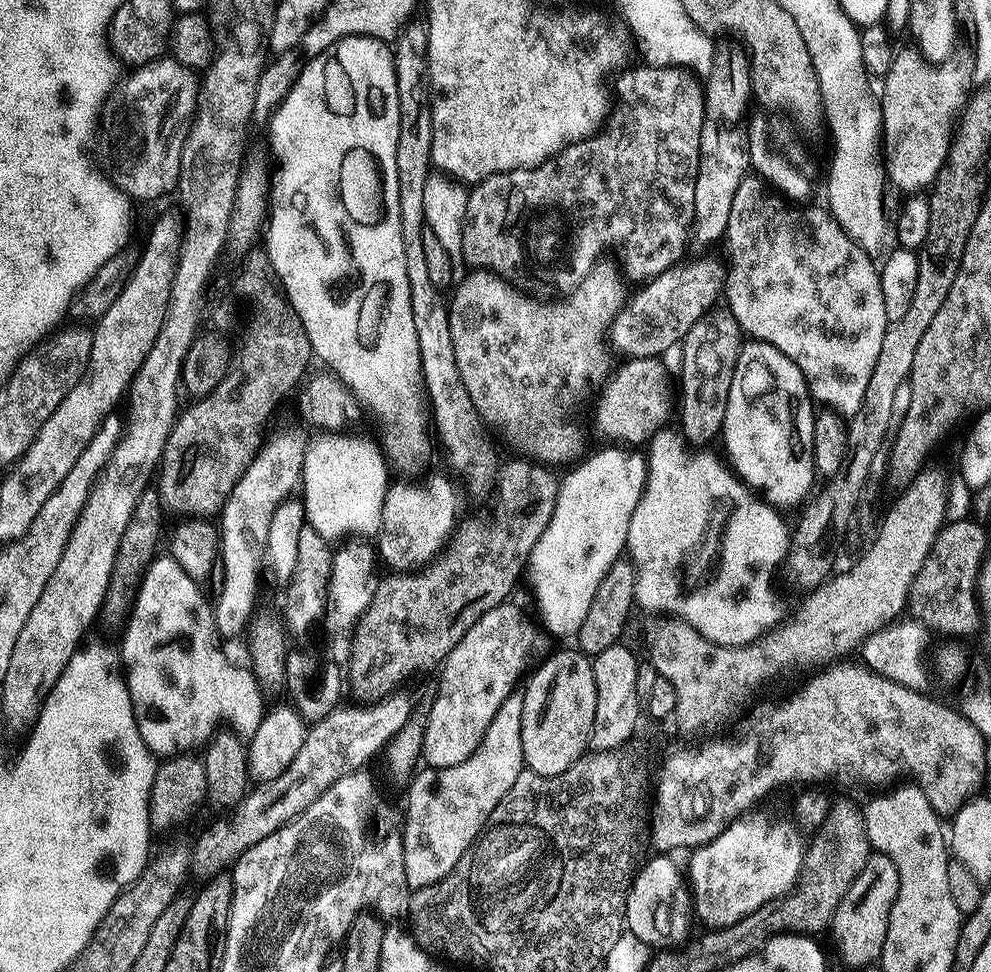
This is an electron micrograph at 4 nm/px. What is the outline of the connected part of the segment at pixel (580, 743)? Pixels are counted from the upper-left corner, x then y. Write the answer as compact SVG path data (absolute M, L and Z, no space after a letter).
M579 650L556 652L532 677L529 675L528 688L523 689L522 706L522 754L529 772L543 776L562 774L576 760L589 751L594 726L594 706L598 702L592 660Z

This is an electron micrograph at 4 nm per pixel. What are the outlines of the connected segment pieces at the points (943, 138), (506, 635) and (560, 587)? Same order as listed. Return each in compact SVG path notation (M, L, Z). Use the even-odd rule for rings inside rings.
M915 47L904 48L892 60L888 77L884 80L884 92L879 93L884 135L882 137L882 156L886 161L886 176L904 191L916 194L935 184L936 176L948 157L948 147L952 145L954 118L959 117L973 91L972 69L966 63L949 58L940 64L930 64Z
M513 602L486 610L470 630L450 650L439 669L440 685L432 696L432 709L426 722L422 760L429 768L458 766L482 742L486 726L498 714L498 706L525 675L524 667L544 648L545 633Z
M619 447L604 448L592 457L581 459L559 481L556 489L556 505L554 514L542 530L542 538L534 542L534 550L528 556L526 580L536 595L538 610L543 629L551 635L562 638L575 637L580 632L583 619L590 610L590 602L594 602L596 592L602 581L609 579L610 573L617 567L616 559L623 557L628 543L628 527L634 514L634 506L644 489L646 464L636 456L627 456Z

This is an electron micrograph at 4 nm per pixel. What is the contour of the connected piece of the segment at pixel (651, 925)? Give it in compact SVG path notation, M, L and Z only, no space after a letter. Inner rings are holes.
M668 854L649 857L638 869L633 884L628 890L625 908L625 925L638 939L653 949L682 943L694 924L694 901L681 867ZM665 942L670 944L665 944Z

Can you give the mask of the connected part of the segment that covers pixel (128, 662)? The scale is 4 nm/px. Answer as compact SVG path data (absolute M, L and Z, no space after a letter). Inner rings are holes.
M163 554L157 555L155 560L153 560L152 564L149 565L145 571L144 579L140 584L139 593L136 595L135 605L127 620L126 629L122 634L122 636L124 636L124 642L121 646L118 646L119 653L122 655L122 668L126 673L130 698L134 706L134 714L138 722L138 730L142 734L146 746L152 753L160 758L171 758L181 754L188 754L196 750L199 744L201 744L201 746L207 745L212 737L216 735L221 725L227 726L241 738L250 738L254 734L254 730L258 730L258 726L262 722L266 711L266 705L264 705L266 696L260 685L256 683L256 677L252 675L247 667L239 668L238 665L231 664L231 662L228 661L227 654L220 649L222 640L216 630L214 608L210 600L204 597L204 591L205 589L197 584L194 578L190 578L190 574L186 574L186 570L182 570L182 566L178 566L178 562L171 554L164 554L164 556Z

